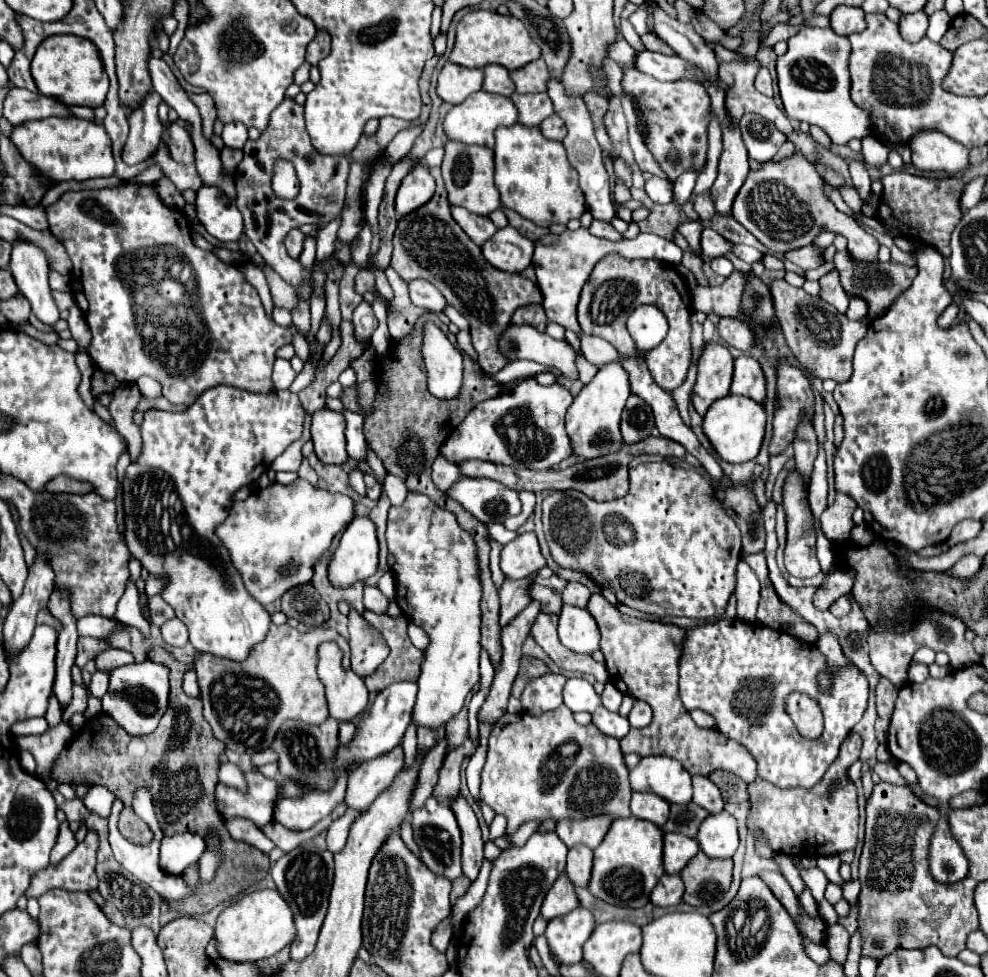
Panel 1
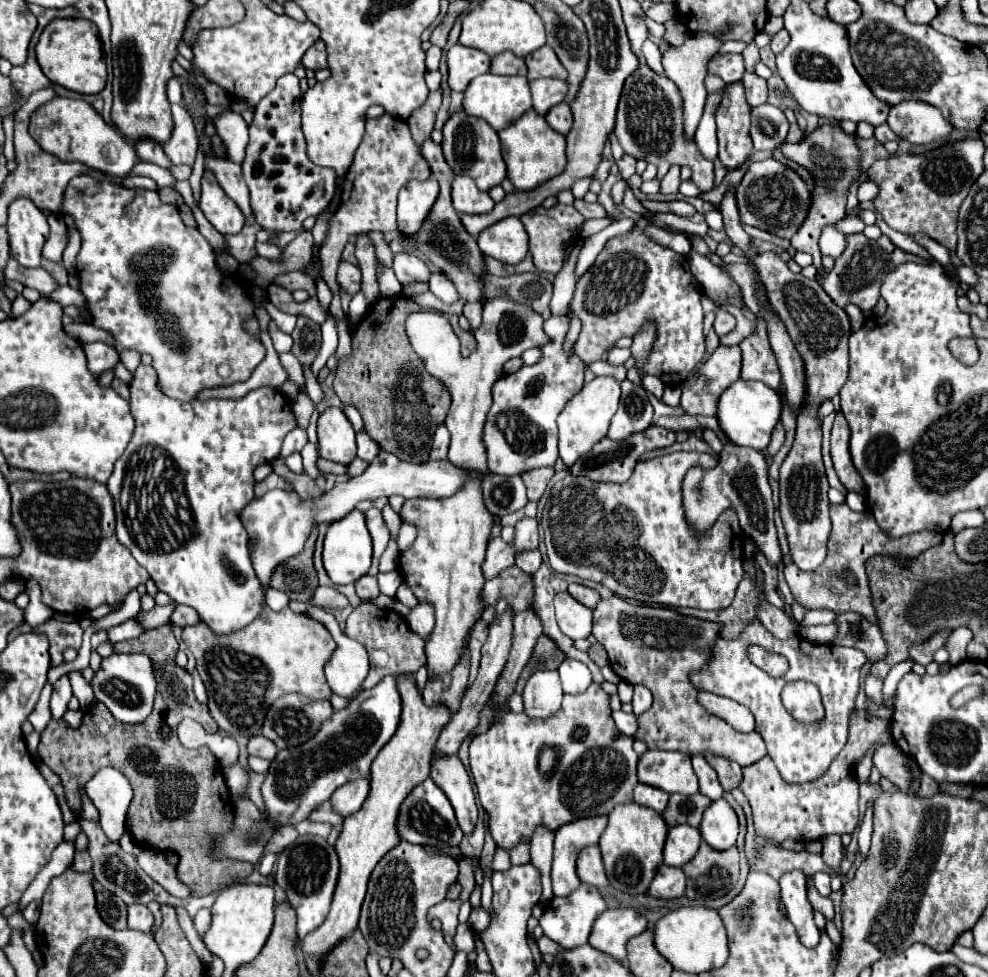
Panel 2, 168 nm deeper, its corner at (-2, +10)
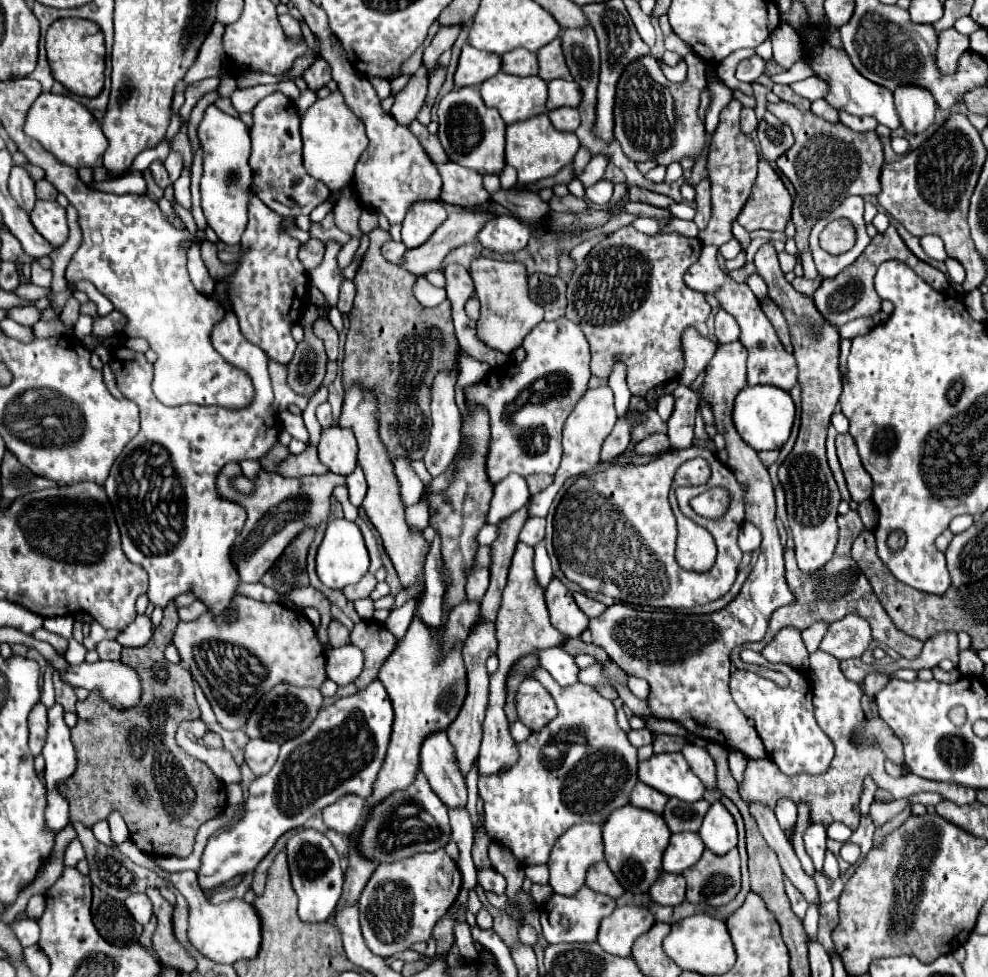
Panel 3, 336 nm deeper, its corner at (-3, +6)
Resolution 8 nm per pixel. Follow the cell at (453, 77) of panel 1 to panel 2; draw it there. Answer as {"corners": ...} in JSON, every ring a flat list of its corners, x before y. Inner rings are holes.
{"corners":[[456,43,448,51,448,83,452,91,464,91,468,83,490,71,490,61,492,57,486,55,480,49,464,47]]}

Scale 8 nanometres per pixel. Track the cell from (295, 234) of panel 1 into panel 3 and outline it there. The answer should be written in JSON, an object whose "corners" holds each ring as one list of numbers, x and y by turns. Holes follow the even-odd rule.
{"corners":[[309,239,299,249,299,261,307,271,313,271,323,261,323,253,325,253,325,245,317,239]]}

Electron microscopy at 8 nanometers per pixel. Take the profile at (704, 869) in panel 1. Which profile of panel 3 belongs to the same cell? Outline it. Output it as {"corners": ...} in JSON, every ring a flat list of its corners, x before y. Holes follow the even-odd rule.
{"corners":[[709,849,703,851,697,865,685,869,687,901,719,907,729,903,741,887,739,853,731,849,727,855,715,855]]}

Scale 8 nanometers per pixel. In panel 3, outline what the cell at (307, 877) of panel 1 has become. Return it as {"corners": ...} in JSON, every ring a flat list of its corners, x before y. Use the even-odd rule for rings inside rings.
{"corners":[[299,829,287,841,287,861,289,861,291,883,299,897,299,919,305,923,325,921,333,913,345,881,345,875,339,865,339,855,333,849,331,841,315,829]]}

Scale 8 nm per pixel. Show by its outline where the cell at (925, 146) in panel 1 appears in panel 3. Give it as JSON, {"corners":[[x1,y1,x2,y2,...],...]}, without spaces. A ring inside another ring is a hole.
{"corners":[[903,85,895,89,897,115,907,133,925,133,935,121,935,99,927,89]]}

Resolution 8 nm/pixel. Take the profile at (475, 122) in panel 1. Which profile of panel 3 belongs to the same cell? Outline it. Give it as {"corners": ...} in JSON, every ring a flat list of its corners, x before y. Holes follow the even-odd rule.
{"corners":[[499,71,479,87,485,105,499,111,505,125,545,113,547,83,539,77,517,77]]}

